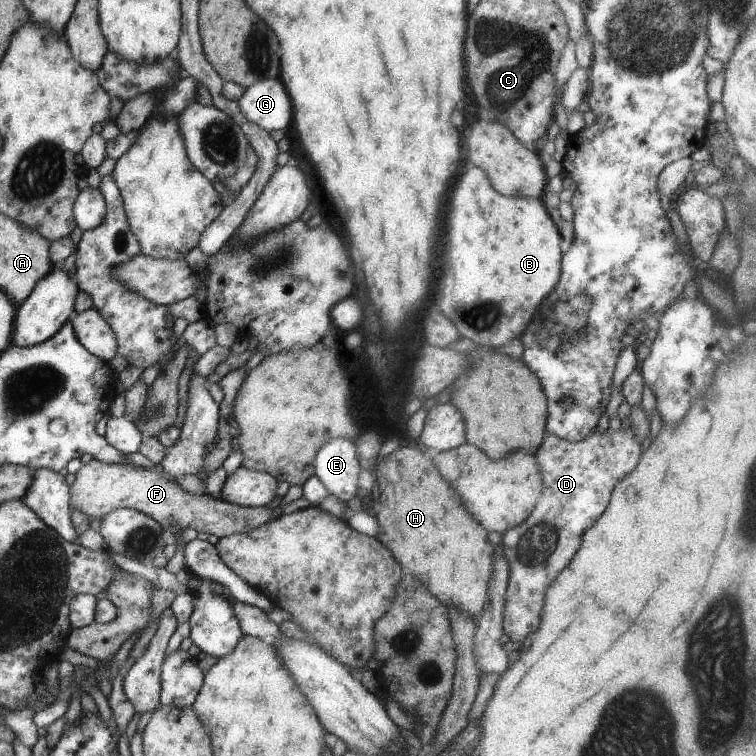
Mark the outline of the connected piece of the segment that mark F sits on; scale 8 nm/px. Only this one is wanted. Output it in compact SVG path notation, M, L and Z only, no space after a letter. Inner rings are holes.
M92 458L85 465L81 465L74 474L74 481L69 486L70 494L70 510L79 510L88 516L88 518L97 518L103 520L105 514L109 514L111 510L120 508L128 508L146 514L153 518L166 533L167 538L170 540L172 533L169 531L179 528L193 528L196 532L206 532L207 534L214 534L217 538L226 537L230 534L249 532L264 522L269 520L271 510L267 506L261 507L244 507L235 506L234 504L225 502L221 499L211 498L207 493L203 496L195 496L185 492L182 486L179 486L172 476L169 476L163 468L158 464L153 468L144 468L141 466L133 466L133 464L109 464L106 462L99 462Z

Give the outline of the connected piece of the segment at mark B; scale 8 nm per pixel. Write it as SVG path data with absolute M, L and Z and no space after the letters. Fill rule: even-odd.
M467 164L465 172L461 174L461 190L459 178L451 190L445 226L443 268L435 298L437 310L441 310L443 316L451 321L460 337L469 338L480 347L500 347L507 340L519 338L541 300L555 288L559 280L561 236L540 197L499 194L487 182L483 170Z

